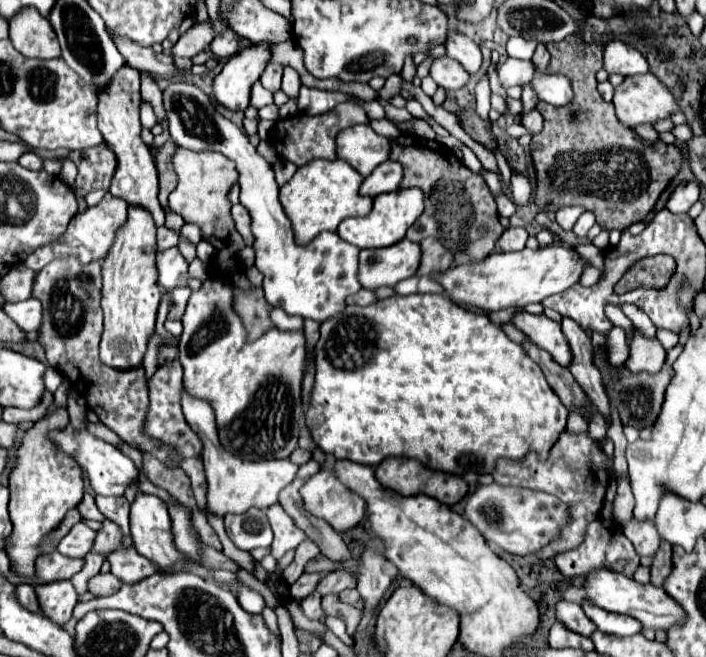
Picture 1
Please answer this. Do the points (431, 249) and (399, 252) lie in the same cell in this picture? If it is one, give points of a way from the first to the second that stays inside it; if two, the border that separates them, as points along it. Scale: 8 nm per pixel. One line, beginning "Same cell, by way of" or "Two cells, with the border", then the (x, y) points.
Two cells, with the border (417, 274), (417, 270), (420, 266), (420, 261), (422, 258), (422, 248), (419, 242)

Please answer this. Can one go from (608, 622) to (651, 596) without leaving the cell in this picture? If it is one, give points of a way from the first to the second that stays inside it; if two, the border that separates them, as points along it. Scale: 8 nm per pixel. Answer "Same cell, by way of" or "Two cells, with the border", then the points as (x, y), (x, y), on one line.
Two cells, with the border (584, 600), (589, 601), (596, 607), (600, 607), (600, 609), (604, 609), (604, 611), (634, 617), (634, 619), (640, 621), (644, 629)

